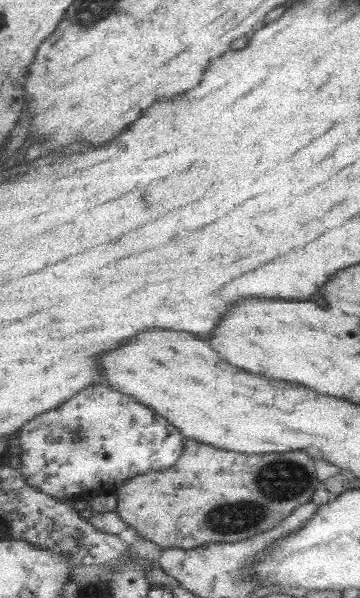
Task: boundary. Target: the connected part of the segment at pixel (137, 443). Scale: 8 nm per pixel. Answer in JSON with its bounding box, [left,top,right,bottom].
[17,385,185,503]

